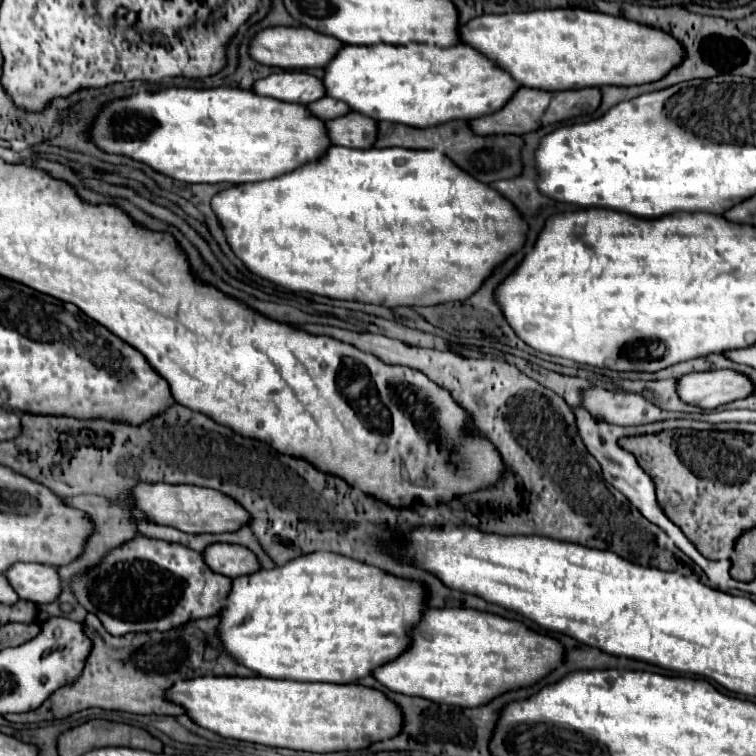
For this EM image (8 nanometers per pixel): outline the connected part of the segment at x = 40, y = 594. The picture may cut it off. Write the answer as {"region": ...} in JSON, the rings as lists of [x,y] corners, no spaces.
{"region":[[[15,564],[5,574],[19,594],[19,598],[35,604],[57,602],[61,594],[61,578],[53,566],[41,564]]]}

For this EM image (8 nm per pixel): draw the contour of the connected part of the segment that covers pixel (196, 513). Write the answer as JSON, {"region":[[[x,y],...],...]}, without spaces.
{"region":[[[137,484],[133,488],[133,506],[141,508],[149,520],[163,524],[163,526],[173,526],[181,532],[187,534],[223,534],[223,532],[237,532],[243,526],[249,524],[251,516],[249,512],[231,496],[211,490],[211,488],[199,488],[191,484],[179,484],[179,486],[169,486],[169,484]]]}

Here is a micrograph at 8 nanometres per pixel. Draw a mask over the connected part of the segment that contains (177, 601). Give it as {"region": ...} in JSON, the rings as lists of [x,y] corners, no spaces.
{"region":[[[139,536],[109,552],[105,560],[87,574],[75,576],[73,592],[79,604],[87,612],[97,614],[113,636],[123,636],[125,632],[165,632],[187,620],[219,614],[227,604],[231,578],[209,570],[201,552]]]}

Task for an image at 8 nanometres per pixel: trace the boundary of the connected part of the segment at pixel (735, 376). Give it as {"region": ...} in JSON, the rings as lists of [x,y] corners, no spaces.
{"region":[[[735,370],[693,372],[679,380],[681,400],[707,410],[749,398],[753,392],[755,384],[749,380],[749,376]]]}

